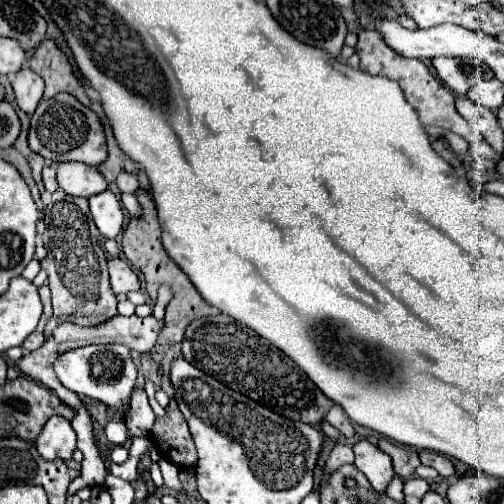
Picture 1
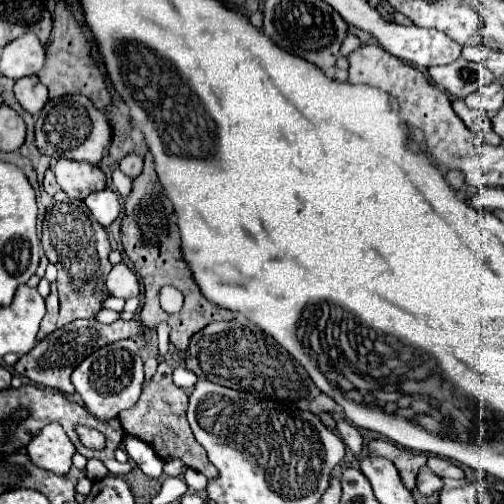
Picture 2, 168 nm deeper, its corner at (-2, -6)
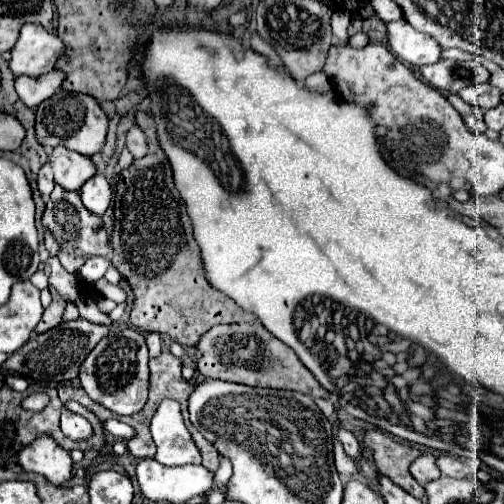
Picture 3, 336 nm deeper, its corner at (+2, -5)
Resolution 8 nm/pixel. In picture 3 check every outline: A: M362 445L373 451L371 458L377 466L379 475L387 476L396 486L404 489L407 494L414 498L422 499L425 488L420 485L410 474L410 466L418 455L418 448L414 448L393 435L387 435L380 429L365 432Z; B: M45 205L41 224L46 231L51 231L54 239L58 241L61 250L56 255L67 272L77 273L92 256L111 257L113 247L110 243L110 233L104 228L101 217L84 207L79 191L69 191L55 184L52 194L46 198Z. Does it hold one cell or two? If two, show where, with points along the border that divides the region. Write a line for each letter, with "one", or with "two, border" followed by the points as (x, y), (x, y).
A: one
B: one

